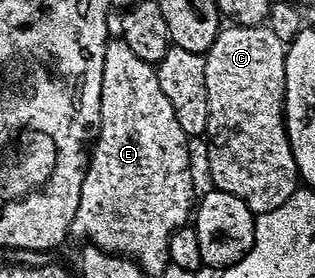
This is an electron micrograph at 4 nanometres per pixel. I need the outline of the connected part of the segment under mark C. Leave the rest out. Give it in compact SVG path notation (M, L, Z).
M224 26L204 61L210 106L208 172L213 185L242 198L254 214L282 206L298 187L294 154L284 129L285 44L266 26Z

